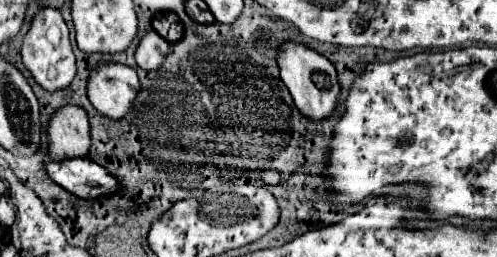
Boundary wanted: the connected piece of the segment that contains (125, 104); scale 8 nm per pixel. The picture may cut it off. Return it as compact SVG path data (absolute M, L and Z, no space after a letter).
M106 63L90 71L88 97L92 105L106 117L118 121L130 113L140 91L134 69L120 63Z

